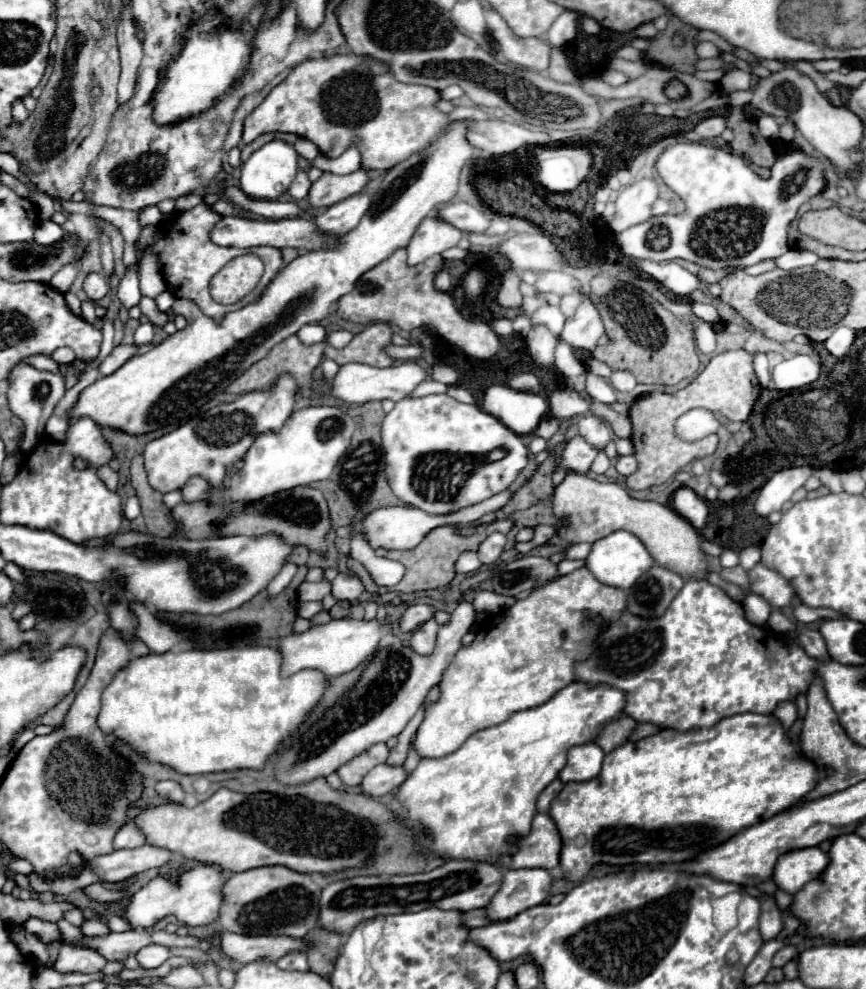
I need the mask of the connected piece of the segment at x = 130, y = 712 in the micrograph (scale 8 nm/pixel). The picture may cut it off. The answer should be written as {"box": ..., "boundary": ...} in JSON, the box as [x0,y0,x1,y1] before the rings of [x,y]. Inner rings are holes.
{"box":[98,646,328,774],"boundary":[[[270,646],[188,650],[178,654],[150,652],[130,660],[106,686],[102,692],[98,728],[126,742],[146,762],[174,768],[180,774],[230,772],[240,768],[260,770],[276,752],[278,744],[290,736],[318,704],[328,684],[326,676],[310,670],[282,678],[280,662],[280,652]]]}

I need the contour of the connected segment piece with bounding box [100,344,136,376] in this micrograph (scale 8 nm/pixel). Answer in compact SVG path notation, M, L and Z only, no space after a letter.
M132 344L132 346L116 346L114 350L112 350L112 354L100 364L100 374L102 376L110 376L110 374L114 374L126 360L130 360L132 356L136 354L136 346Z

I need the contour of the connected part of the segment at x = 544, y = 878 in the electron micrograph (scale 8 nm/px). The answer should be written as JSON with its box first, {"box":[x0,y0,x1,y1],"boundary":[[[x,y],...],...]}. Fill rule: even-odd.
{"box":[486,868,552,922],"boundary":[[[524,868],[524,870],[506,870],[500,890],[488,902],[486,916],[490,922],[508,920],[516,914],[538,906],[548,896],[552,876],[542,868]]]}

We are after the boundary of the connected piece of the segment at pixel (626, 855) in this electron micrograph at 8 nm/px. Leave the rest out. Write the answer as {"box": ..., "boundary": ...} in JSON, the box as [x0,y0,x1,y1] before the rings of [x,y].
{"box":[548,714,830,882],"boundary":[[[736,714],[720,720],[710,730],[662,730],[638,742],[626,742],[604,756],[602,772],[596,778],[588,782],[568,782],[552,800],[548,814],[562,834],[564,850],[568,850],[560,860],[560,868],[568,880],[580,882],[598,862],[614,866],[684,862],[728,840],[742,828],[784,812],[826,774],[830,772],[818,770],[800,756],[798,744],[790,742],[774,716],[762,714]]]}

